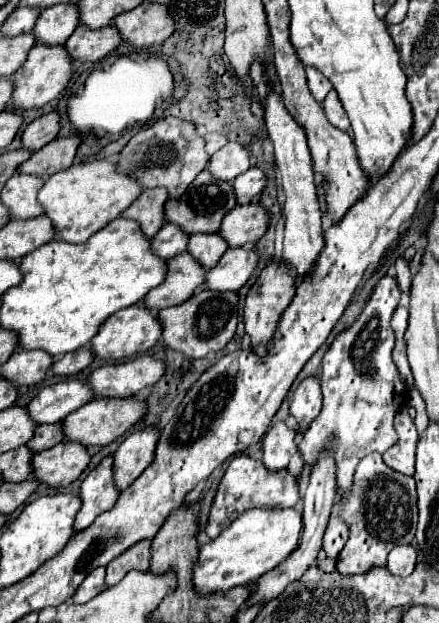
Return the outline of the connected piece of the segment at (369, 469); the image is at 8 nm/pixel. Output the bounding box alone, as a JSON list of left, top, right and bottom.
[337,453,417,575]

